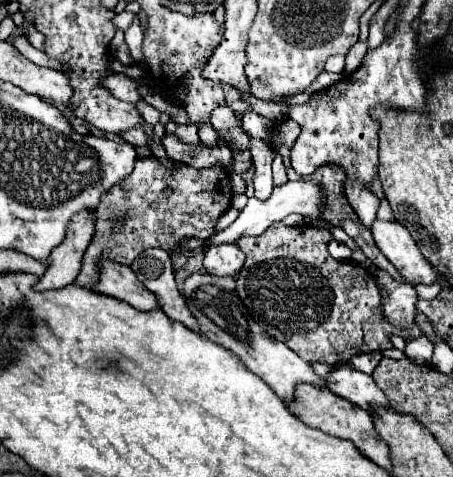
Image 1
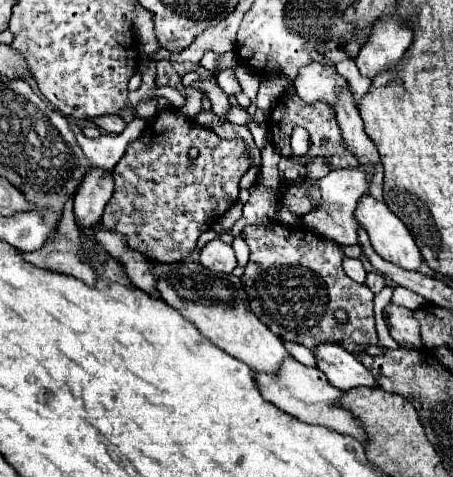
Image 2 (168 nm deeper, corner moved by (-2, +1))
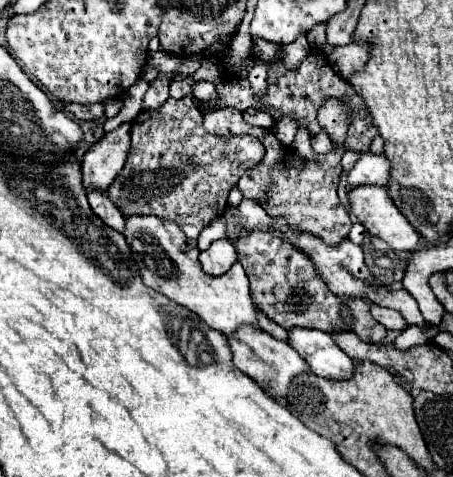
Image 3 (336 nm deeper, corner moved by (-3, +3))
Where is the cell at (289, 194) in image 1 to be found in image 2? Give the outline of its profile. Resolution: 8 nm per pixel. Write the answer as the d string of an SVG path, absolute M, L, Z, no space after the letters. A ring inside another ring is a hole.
M354 168L334 170L320 180L308 180L308 182L318 184L322 204L304 216L304 224L310 230L314 230L314 232L338 242L338 244L358 244L358 222L354 218L354 210L356 210L358 198L368 192L366 172L360 170L360 168L356 168L356 170Z

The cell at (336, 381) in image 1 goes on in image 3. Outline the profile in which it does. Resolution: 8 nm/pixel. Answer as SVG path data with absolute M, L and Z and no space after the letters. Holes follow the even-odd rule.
M293 328L289 332L289 344L305 358L311 370L329 380L347 380L355 372L353 360L335 344L335 340L317 330Z

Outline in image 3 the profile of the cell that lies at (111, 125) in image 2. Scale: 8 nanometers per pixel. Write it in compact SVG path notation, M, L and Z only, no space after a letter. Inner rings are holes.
M67 104L65 106L77 120L103 120L105 108L101 104L97 106L77 106L77 104Z

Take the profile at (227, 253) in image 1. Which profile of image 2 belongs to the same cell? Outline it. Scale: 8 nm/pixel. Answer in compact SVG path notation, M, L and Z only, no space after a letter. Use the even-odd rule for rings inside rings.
M212 240L200 250L200 264L208 270L230 274L236 268L236 256L230 244L222 240Z

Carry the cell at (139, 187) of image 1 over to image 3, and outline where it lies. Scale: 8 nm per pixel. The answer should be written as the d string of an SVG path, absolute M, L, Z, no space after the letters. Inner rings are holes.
M185 96L181 100L169 98L161 108L157 110L141 110L139 116L131 122L131 150L125 162L125 168L115 178L113 188L107 190L107 196L111 202L121 210L125 218L129 216L157 216L161 220L175 222L185 238L189 248L197 248L197 238L201 230L217 216L221 216L227 210L227 196L231 188L237 184L241 174L245 170L253 168L265 154L265 148L261 142L253 136L233 136L229 140L211 136L203 130L201 124L203 112L193 102L193 96ZM189 158L195 158L195 166L187 164Z

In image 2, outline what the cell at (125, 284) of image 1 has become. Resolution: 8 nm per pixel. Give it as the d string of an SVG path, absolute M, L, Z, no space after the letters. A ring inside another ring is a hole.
M71 195L70 200L64 204L62 220L58 222L58 230L48 240L48 244L44 244L40 252L24 254L24 258L38 268L70 274L92 286L96 282L96 272L82 256L84 250L80 246L80 232L76 228L76 220L70 214L72 204L74 204L74 195Z

